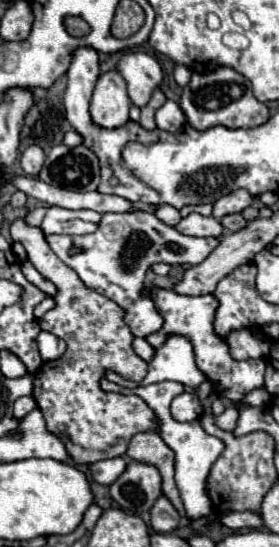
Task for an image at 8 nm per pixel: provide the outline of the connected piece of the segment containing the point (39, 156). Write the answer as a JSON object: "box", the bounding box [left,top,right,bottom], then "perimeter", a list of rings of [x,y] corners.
{"box":[20,146,44,176],"perimeter":[[[28,146],[22,156],[20,156],[20,162],[22,162],[22,170],[28,174],[28,176],[38,176],[38,172],[42,170],[44,166],[44,150],[40,146]]]}

